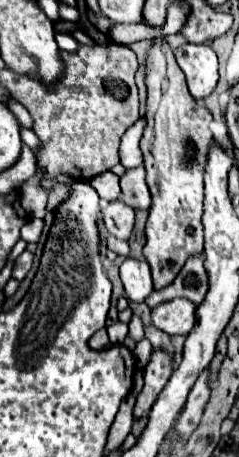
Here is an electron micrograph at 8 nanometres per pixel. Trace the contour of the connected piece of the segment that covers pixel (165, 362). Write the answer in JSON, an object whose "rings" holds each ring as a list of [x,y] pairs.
{"rings":[[[152,350],[150,360],[144,368],[144,388],[136,398],[134,420],[140,420],[146,412],[150,412],[158,394],[166,386],[172,374],[172,356],[166,350]]]}

